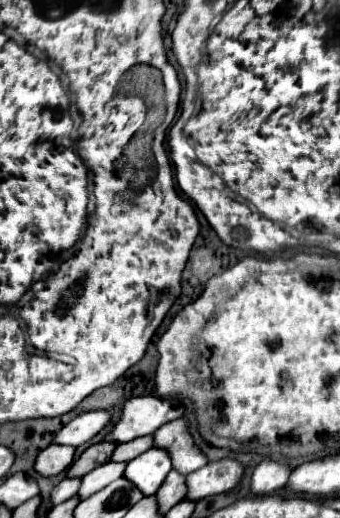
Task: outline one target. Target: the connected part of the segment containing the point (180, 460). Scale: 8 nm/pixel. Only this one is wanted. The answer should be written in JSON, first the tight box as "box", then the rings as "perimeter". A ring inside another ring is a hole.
{"box":[154,417,208,473],"perimeter":[[[184,417],[162,425],[154,433],[154,447],[170,451],[172,465],[180,473],[192,473],[208,463],[206,453],[194,443],[192,433],[188,431],[188,421]]]}

